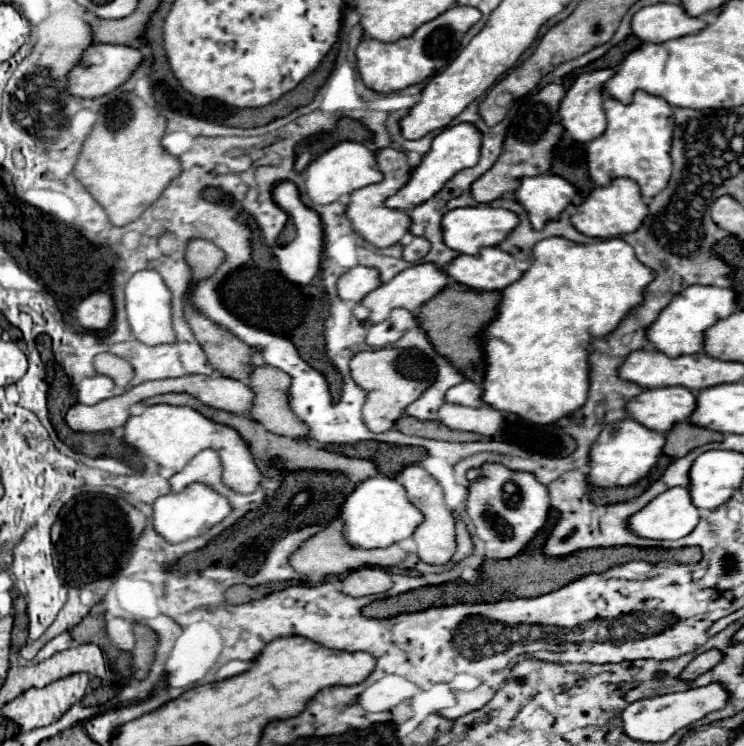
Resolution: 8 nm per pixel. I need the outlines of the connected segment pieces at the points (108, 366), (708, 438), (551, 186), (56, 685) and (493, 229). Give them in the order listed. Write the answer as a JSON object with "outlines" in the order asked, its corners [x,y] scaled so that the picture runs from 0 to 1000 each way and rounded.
{"outlines":[[[[134,473],[126,479],[126,492],[134,503],[142,503],[153,508],[156,527],[151,529],[163,529],[183,516],[177,516],[177,489],[169,481],[161,481],[148,473]]],[[[927,564],[911,567],[895,586],[895,597],[892,597],[892,607],[901,613],[919,613],[925,610],[930,602],[949,597],[949,594],[960,594],[960,591],[970,591],[973,583],[965,578],[954,578],[946,572],[935,572]]],[[[742,232],[704,237],[694,256],[694,269],[704,275],[720,310],[728,310],[737,294],[753,294],[755,283],[769,272],[772,264],[774,251],[758,237]]],[[[102,902],[102,905],[91,905],[83,908],[56,924],[38,924],[35,929],[30,929],[27,934],[22,934],[19,940],[8,942],[3,956],[22,966],[30,977],[51,977],[51,975],[62,975],[67,969],[73,969],[75,964],[81,964],[86,958],[86,953],[91,953],[91,948],[102,945],[110,940],[110,934],[116,932],[116,921],[118,921],[118,905],[116,902]]],[[[659,275],[653,277],[629,277],[629,280],[610,280],[602,283],[594,294],[594,310],[597,310],[597,326],[618,339],[640,342],[645,331],[667,331],[672,328],[688,304],[699,299],[699,291],[683,280],[664,280]]]]}

